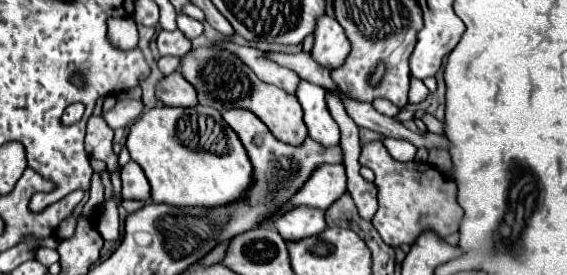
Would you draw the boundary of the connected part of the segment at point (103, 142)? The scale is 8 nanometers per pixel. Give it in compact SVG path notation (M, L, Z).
M91 115L87 121L85 151L91 153L93 159L105 161L109 173L117 169L117 155L111 149L111 141L113 141L113 129L103 121L103 117Z

